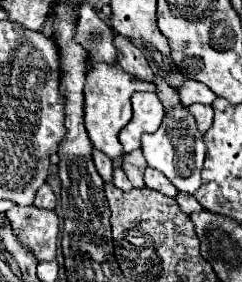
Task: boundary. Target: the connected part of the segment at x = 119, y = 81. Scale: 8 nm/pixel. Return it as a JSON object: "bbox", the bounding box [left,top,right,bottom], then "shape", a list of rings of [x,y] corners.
{"bbox":[84,64,156,158],"shape":[[[92,64],[92,68],[86,72],[86,88],[84,88],[84,120],[88,136],[100,152],[104,152],[108,158],[120,158],[122,146],[118,142],[118,132],[130,122],[132,118],[132,106],[130,98],[134,92],[156,92],[156,86],[148,80],[138,80],[136,76],[130,76],[124,72],[118,64]]]}

